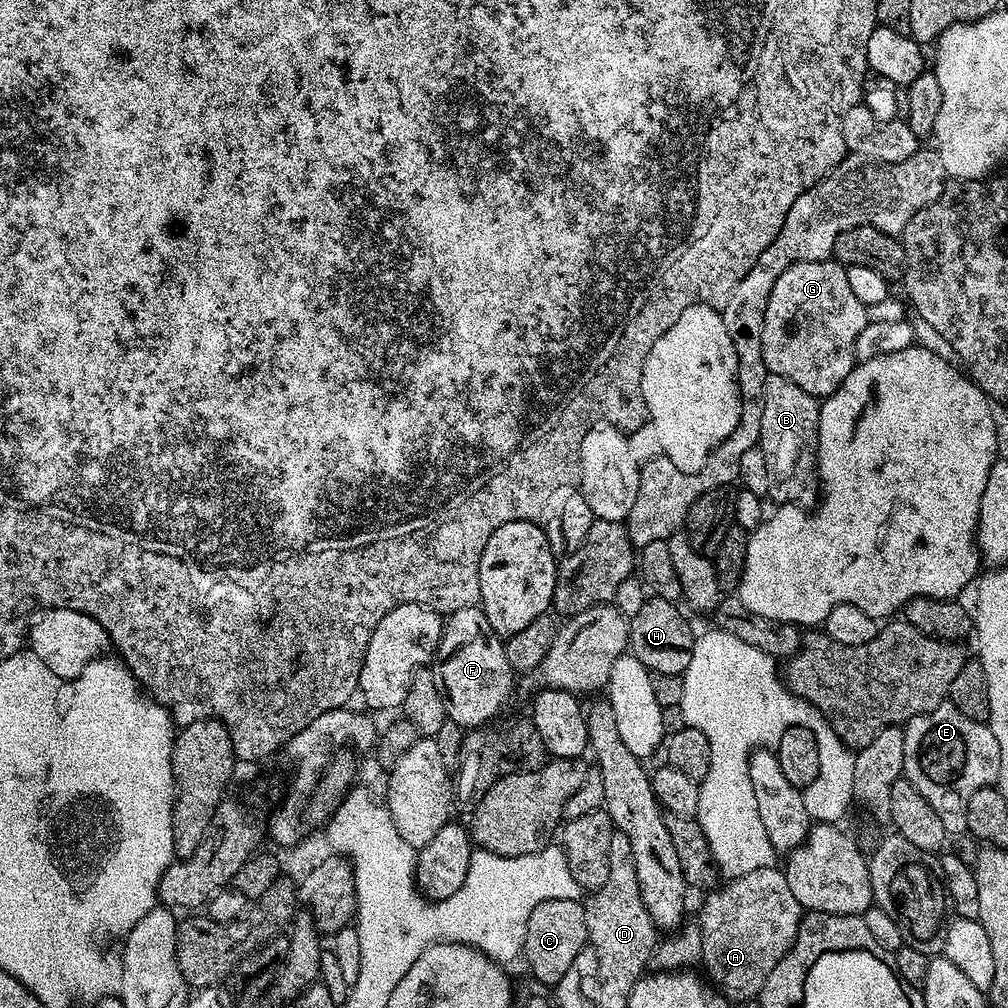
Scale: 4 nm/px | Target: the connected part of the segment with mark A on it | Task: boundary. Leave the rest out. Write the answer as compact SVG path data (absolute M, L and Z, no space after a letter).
M752 866L746 874L725 884L725 888L709 891L700 908L702 968L729 1005L743 1006L747 1000L757 999L767 975L790 950L798 934L802 909L779 867Z

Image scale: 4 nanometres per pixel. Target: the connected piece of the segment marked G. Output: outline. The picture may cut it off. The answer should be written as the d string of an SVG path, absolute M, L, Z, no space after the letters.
M834 258L819 260L818 262L797 260L795 264L789 266L780 275L778 282L774 282L774 286L772 287L772 293L768 299L766 314L762 322L762 358L766 362L771 375L781 376L798 386L802 386L802 390L806 390L806 394L810 394L811 396L817 398L829 396L830 394L834 394L834 390L838 390L838 386L852 373L853 368L856 367L858 361L856 351L854 350L854 342L858 342L858 334L862 334L862 330L868 325L868 322L868 305L861 302L858 294L854 294L854 290L850 290L850 278L848 277L848 268L845 265L840 264Z

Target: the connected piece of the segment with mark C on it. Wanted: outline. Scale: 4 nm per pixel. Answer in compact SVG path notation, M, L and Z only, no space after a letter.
M547 900L534 906L534 914L530 914L530 922L526 926L526 942L523 959L528 959L528 968L548 986L554 986L570 970L574 958L578 958L578 950L588 944L586 930L586 914L580 900Z

